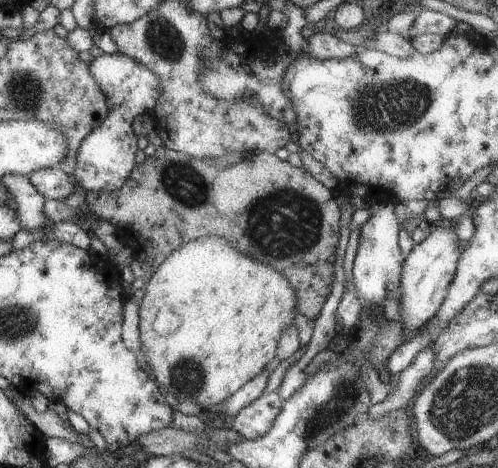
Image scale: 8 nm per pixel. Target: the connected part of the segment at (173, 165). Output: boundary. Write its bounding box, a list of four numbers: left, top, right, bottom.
[86,146,341,321]

